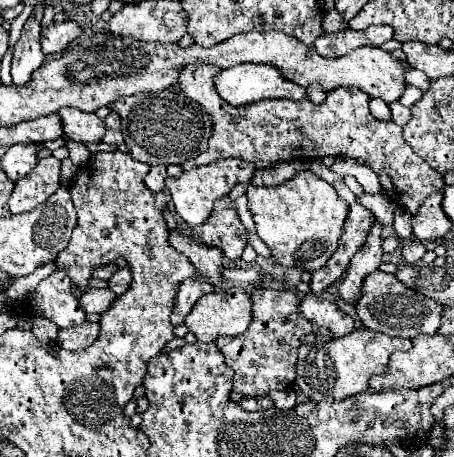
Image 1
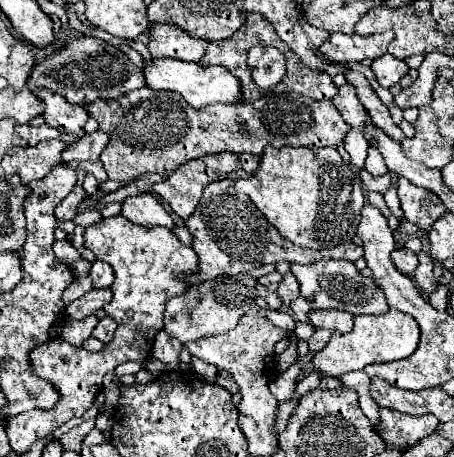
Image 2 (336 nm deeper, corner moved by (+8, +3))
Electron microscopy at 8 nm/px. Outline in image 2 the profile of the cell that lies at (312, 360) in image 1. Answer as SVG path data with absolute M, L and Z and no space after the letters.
M390 309L384 315L358 315L354 317L354 327L346 335L332 333L330 341L322 351L318 351L310 361L314 371L318 371L322 377L340 377L350 371L364 369L372 363L390 363L398 359L406 359L410 353L416 351L420 339L420 329L416 321L400 313L396 309Z

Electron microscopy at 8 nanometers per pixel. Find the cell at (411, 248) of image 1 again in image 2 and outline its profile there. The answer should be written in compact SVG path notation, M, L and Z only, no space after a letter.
M406 247L394 249L394 251L392 251L392 261L394 261L394 265L396 265L400 271L404 271L406 275L412 275L412 273L416 271L416 267L418 267L418 257L416 257L416 253L412 253L412 251L406 249Z

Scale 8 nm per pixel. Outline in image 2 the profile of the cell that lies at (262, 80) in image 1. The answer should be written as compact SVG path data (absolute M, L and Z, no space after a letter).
M160 59L160 61L146 63L146 67L142 71L144 71L144 79L146 79L148 87L176 91L196 109L208 107L208 105L214 105L214 103L240 103L242 101L242 83L238 81L236 75L232 75L222 65L202 67L198 63L186 63L186 61L176 61L176 59Z

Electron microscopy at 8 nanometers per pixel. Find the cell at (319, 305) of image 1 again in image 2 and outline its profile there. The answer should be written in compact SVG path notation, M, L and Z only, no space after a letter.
M340 309L312 311L312 313L308 313L308 321L314 327L330 329L330 331L336 331L336 333L352 331L352 315L348 311L340 311Z

